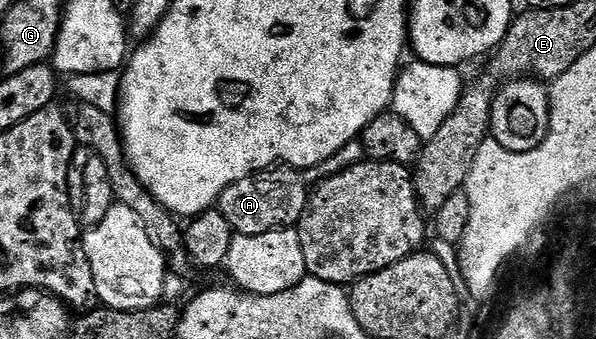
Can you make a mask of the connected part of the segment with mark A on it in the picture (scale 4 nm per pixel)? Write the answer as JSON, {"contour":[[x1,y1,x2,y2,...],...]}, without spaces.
{"contour":[[273,167,265,169,262,173,252,173,246,179,238,179,238,183,230,183,226,191,222,191,218,202,218,209,226,217,226,222,236,235,266,235,266,231,275,229,290,229,299,226,302,215,308,206,309,186,304,186,304,181,299,172,287,167]]}

